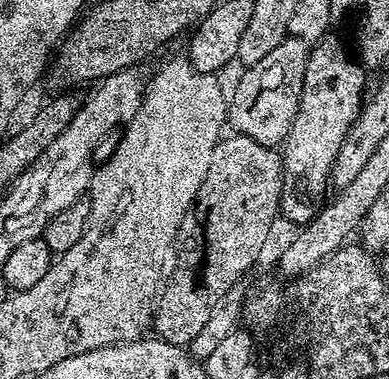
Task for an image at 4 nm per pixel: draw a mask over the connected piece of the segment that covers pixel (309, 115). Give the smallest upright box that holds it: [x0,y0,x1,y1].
[280,33,367,225]

